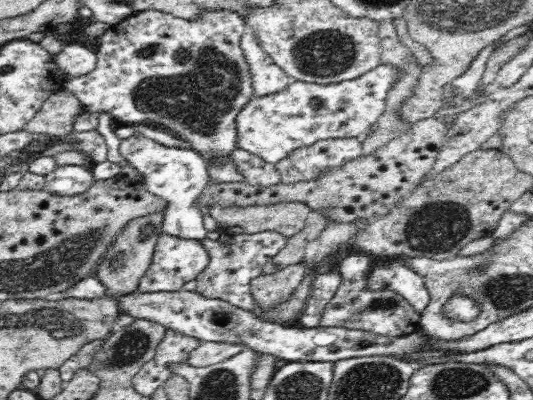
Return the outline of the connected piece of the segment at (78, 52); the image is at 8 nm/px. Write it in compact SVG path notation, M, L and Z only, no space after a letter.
M67 44L53 56L57 67L69 76L79 77L96 68L96 51L84 44Z

